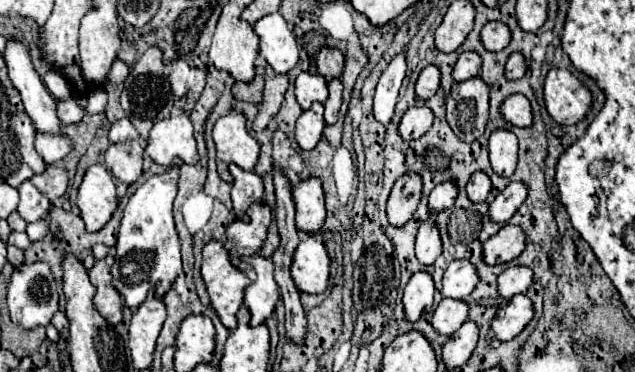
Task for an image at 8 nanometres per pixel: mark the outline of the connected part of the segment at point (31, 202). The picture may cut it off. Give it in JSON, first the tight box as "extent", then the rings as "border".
{"extent":[16,180,50,222],"border":[[[26,180],[18,186],[18,194],[20,194],[20,202],[18,202],[16,212],[26,222],[36,222],[48,214],[50,200],[44,198],[44,194],[40,194],[40,190],[36,190],[36,186],[32,186],[30,180]]]}

